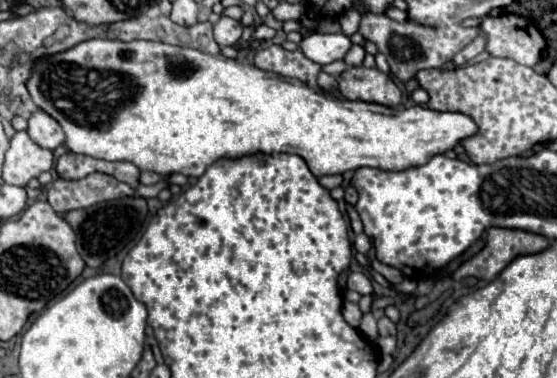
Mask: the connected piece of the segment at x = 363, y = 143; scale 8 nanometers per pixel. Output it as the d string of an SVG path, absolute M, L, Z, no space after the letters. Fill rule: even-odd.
M89 39L83 41L81 45L75 45L73 49L65 51L65 53L57 53L57 55L49 55L49 57L41 57L35 67L33 67L33 75L27 81L27 89L31 99L35 101L35 105L43 111L47 111L53 119L57 119L57 123L63 127L65 131L65 145L69 147L69 151L73 153L83 153L83 155L91 155L97 159L105 159L105 161L129 161L133 165L137 165L143 171L153 171L159 175L171 175L171 173L181 173L185 177L201 177L205 173L205 169L219 161L219 159L241 159L241 157L251 157L257 153L263 155L273 155L273 153L293 153L299 155L309 171L315 177L323 177L323 175L337 175L343 171L353 171L359 167L375 167L375 169L383 169L383 171L405 171L411 167L421 167L425 165L431 157L435 155L443 155L451 149L455 149L455 145L459 145L461 141L465 141L467 137L475 135L479 131L477 123L459 111L435 111L429 107L409 107L409 109L393 109L393 107L385 107L379 103L365 103L365 101L349 101L343 97L337 97L333 93L327 93L323 89L311 89L305 83L291 79L291 77L281 77L279 73L273 71L261 71L255 65L243 65L235 59L227 59L227 57L215 57L197 49L189 49L189 47L175 47L175 45L167 45L167 43L157 43L157 41L131 41L131 43L123 43L123 41L111 41L111 39ZM133 81L137 81L137 85L141 85L141 93L137 93L133 97L133 105L127 105L129 101L125 101L125 89L135 89Z

